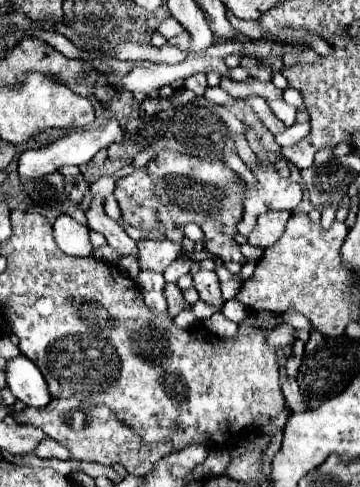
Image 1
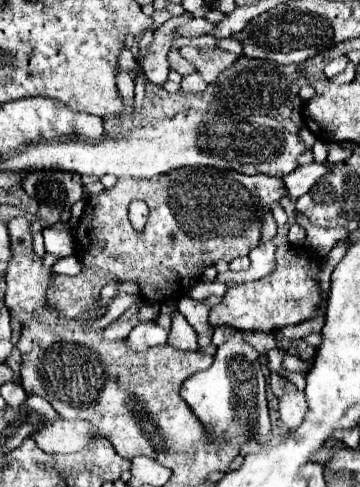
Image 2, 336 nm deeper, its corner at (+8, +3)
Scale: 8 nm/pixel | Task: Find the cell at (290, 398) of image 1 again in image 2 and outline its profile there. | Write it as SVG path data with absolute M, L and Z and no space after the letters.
M288 390L282 398L280 398L280 420L292 430L298 428L306 416L308 404L304 398L304 392L300 390Z

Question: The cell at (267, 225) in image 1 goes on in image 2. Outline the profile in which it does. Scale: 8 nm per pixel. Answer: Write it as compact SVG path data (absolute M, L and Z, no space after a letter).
M306 164L296 168L294 172L290 172L288 176L284 176L284 186L286 186L286 194L292 202L296 202L302 194L306 194L314 182L324 176L324 172L328 172L328 164Z

